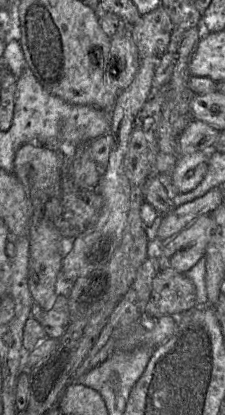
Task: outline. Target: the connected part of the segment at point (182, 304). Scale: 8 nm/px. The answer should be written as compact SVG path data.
M164 270L153 280L145 314L153 317L177 317L196 305L196 289L187 275L175 270Z

